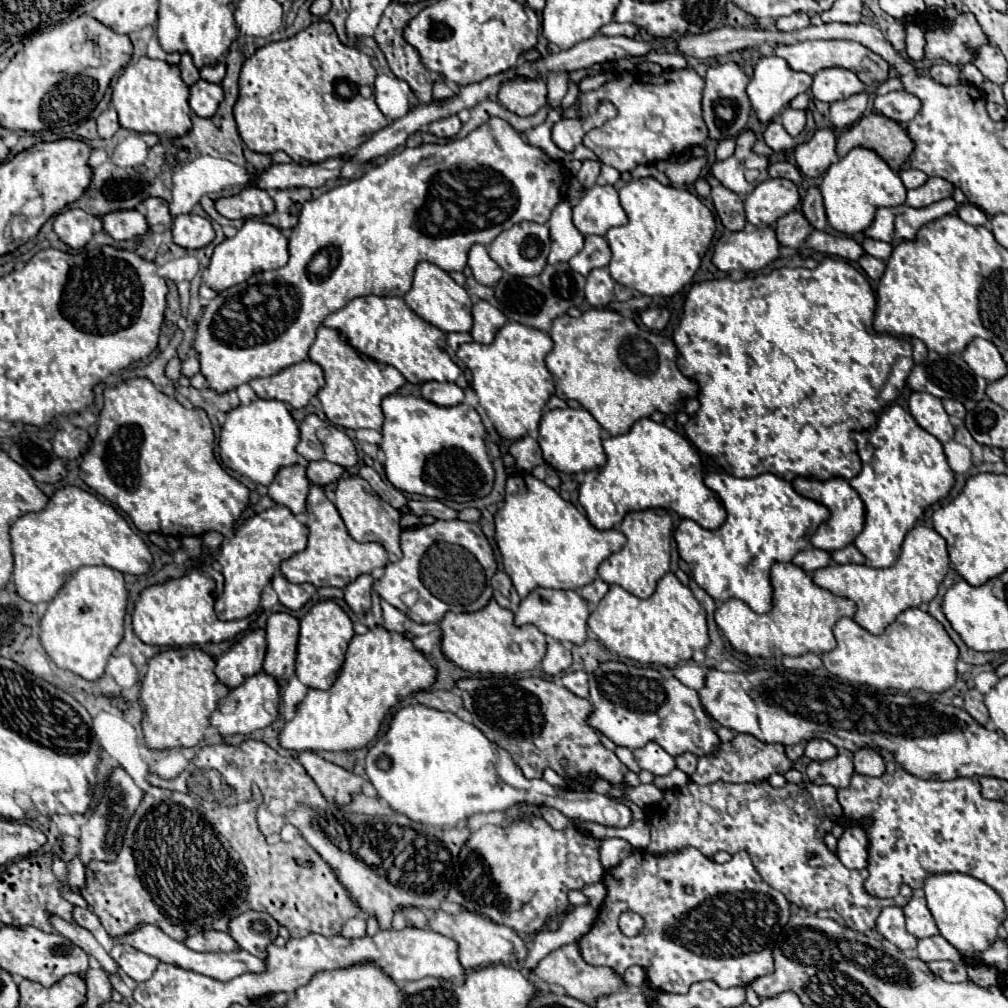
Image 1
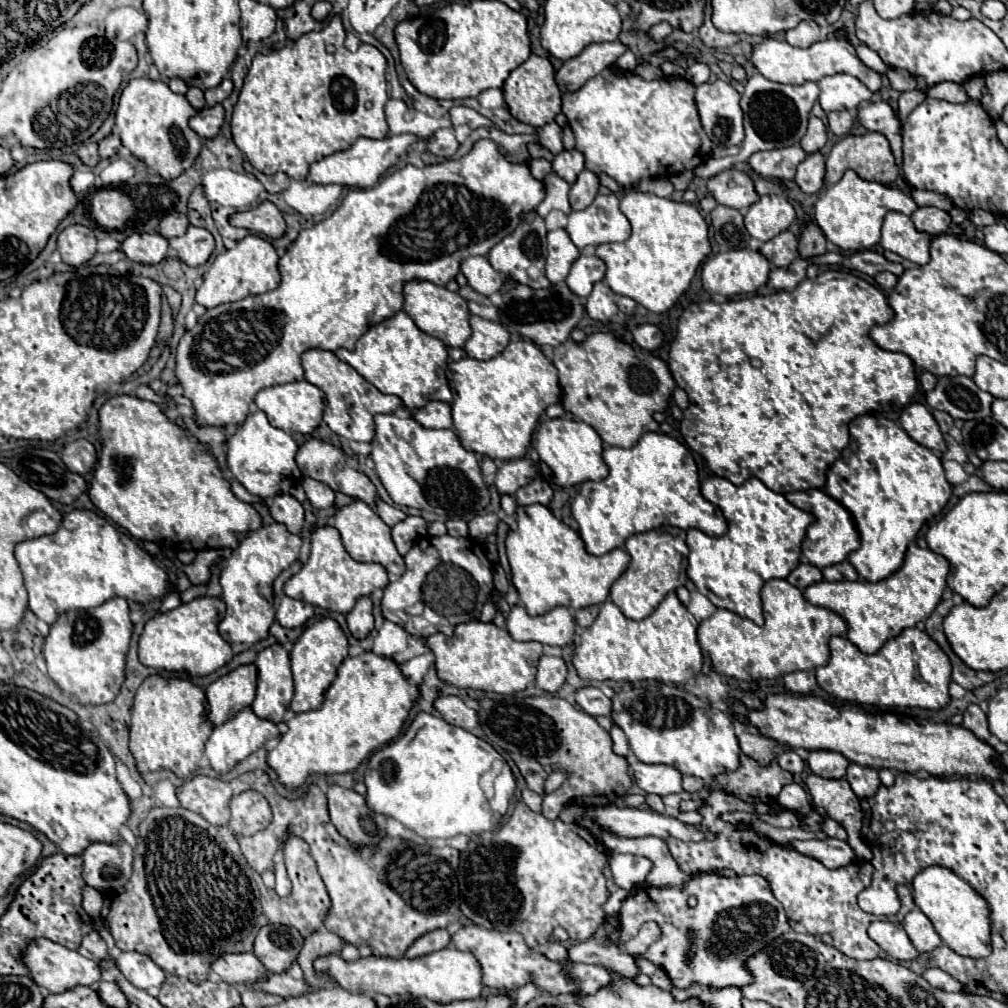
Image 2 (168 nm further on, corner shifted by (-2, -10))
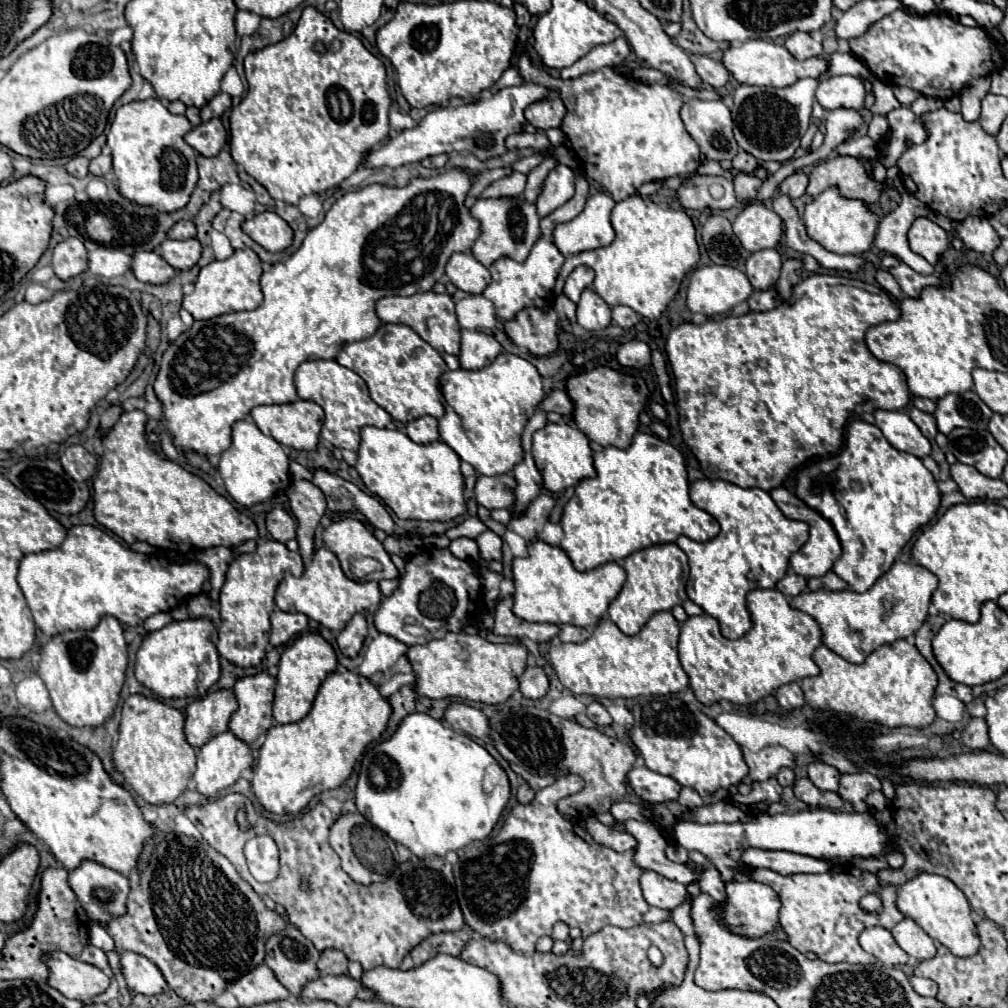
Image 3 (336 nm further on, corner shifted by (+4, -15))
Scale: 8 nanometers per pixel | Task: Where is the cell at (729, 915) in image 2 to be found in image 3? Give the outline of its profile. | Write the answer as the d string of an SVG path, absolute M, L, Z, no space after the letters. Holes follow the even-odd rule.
M730 881L726 883L726 903L720 909L722 919L728 923L728 927L734 933L746 935L746 937L764 937L768 931L772 931L778 923L778 911L780 911L780 897L776 895L776 891L764 883L758 881Z

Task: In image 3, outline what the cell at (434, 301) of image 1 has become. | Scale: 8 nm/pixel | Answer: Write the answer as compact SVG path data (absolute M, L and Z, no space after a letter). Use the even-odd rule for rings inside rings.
M416 293L412 297L384 297L376 303L376 315L382 323L400 323L414 329L426 343L430 343L438 353L460 353L460 327L454 313L454 301L448 293Z

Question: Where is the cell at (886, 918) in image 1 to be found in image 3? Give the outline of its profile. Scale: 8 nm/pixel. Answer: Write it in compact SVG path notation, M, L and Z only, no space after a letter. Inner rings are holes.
M868 927L860 933L860 945L864 951L872 953L884 965L906 965L910 963L910 955L894 941L892 933L884 927Z

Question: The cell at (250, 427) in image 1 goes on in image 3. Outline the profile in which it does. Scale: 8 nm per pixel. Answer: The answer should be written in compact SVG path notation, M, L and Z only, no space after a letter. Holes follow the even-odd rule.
M242 419L232 425L232 445L222 453L218 473L228 495L244 507L252 507L276 497L280 491L286 491L292 481L288 471L288 457L282 451L282 445L272 437L266 437L250 419Z

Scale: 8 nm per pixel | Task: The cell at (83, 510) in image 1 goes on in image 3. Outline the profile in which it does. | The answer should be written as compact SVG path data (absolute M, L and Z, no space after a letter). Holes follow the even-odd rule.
M90 525L72 527L64 543L54 551L26 555L20 561L20 571L18 571L18 585L26 597L26 603L34 615L38 629L46 637L60 635L64 631L92 629L106 615L116 617L120 623L126 623L130 627L138 627L150 615L172 611L186 599L202 593L202 583L208 579L210 571L204 563L198 561L177 563L161 555L134 553L132 549L118 543L114 537Z

